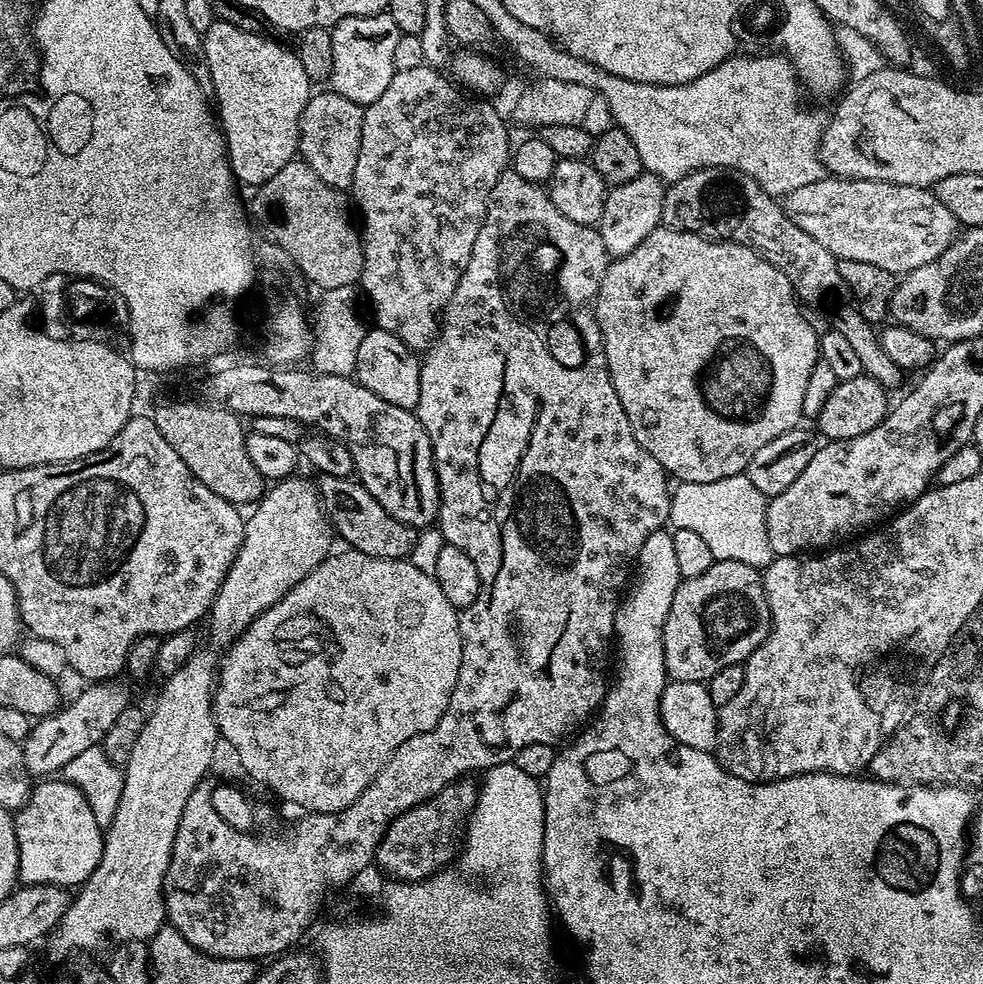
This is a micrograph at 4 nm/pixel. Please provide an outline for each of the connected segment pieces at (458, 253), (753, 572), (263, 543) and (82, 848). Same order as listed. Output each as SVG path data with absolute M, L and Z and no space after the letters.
M425 63L410 70L397 71L394 78L390 78L390 86L386 86L386 91L364 108L362 142L358 146L358 162L350 174L350 196L358 209L359 219L362 221L362 243L364 246L364 265L358 284L363 295L364 292L368 295L368 304L372 307L373 318L376 319L373 320L375 327L394 334L394 338L402 338L402 342L406 342L406 346L417 354L431 348L436 341L444 307L450 302L450 298L466 270L466 262L470 262L470 254L474 250L478 230L482 230L482 222L488 213L488 199L494 190L494 182L504 173L509 164L508 128L504 125L499 110L487 99L473 98L471 95L465 94L443 71L429 68Z
M715 561L710 570L698 574L698 578L681 579L674 602L670 602L670 614L664 623L664 661L668 675L672 680L704 684L714 678L714 674L726 670L726 666L743 664L748 660L750 654L762 646L771 629L772 615L766 602L761 569L746 562Z
M293 474L288 477L287 480L277 480L265 491L264 495L260 497L258 503L251 509L252 517L249 515L244 522L244 541L242 546L238 550L238 554L234 558L234 562L230 566L230 570L226 574L226 578L222 582L222 586L218 590L216 600L212 603L212 607L209 608L206 617L206 625L208 624L208 632L212 635L212 640L216 644L224 644L223 646L231 645L232 641L236 637L241 636L242 633L250 627L254 622L254 618L258 618L267 610L270 606L274 606L279 602L284 595L291 590L298 582L302 582L302 578L306 578L306 574L310 574L310 570L314 570L327 558L333 551L332 540L334 541L334 529L328 515L324 512L324 506L320 503L320 494L316 490L315 483L310 479L303 480L300 474Z
M48 778L28 794L28 801L15 813L16 841L21 885L54 884L80 886L98 866L104 849L105 829L94 822L90 802L63 778Z

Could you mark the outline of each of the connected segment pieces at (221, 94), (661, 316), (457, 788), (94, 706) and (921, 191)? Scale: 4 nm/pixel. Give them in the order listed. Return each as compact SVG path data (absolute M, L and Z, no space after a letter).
M215 19L210 28L202 33L202 39L206 62L210 66L211 95L216 96L214 108L218 113L218 127L224 133L224 147L228 150L228 165L241 185L262 185L274 178L274 174L278 174L282 166L297 159L300 115L308 105L310 95L310 81L306 70L302 70L302 62L298 62L291 47L283 48L278 41L268 40L267 35L259 36L253 32L238 30L238 26L230 26L230 22Z
M659 227L654 229L630 254L617 256L609 263L606 274L600 283L600 289L596 295L596 321L600 327L600 333L604 339L604 353L606 354L606 366L610 370L610 382L614 382L614 394L618 394L618 402L622 402L622 410L626 410L626 418L638 438L638 442L646 451L664 467L665 473L677 481L689 484L690 482L718 482L722 478L730 478L747 473L750 458L754 458L754 450L766 446L766 442L774 442L778 434L786 434L791 428L797 427L802 420L802 398L806 395L806 382L810 379L810 370L814 370L817 360L820 359L820 338L812 328L812 321L806 315L801 301L798 299L796 291L790 286L790 278L782 274L782 270L774 267L765 256L759 256L752 248L747 248L741 244L735 244L729 240L708 240L704 236L699 236L693 232L679 232L673 228Z
M464 778L447 784L425 804L419 804L406 810L401 816L395 816L384 829L384 836L376 847L375 863L380 863L381 870L396 882L425 880L440 869L449 867L458 852L458 830L463 829L476 806L477 791L477 781Z
M92 682L70 704L65 703L51 715L41 717L23 741L25 771L36 778L46 778L66 767L77 754L95 748L118 722L118 714L130 706L128 692L120 682Z
M825 178L810 182L810 186L801 186L783 197L782 207L794 226L806 230L810 238L826 246L837 261L870 262L893 274L918 270L918 266L934 262L934 258L946 251L958 235L958 221L946 206L942 206L935 191L918 186L898 186L894 182Z

